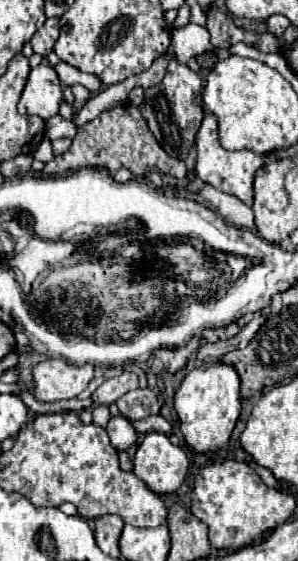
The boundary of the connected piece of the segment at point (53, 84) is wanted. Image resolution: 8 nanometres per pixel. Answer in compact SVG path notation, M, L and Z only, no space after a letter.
M46 63L34 67L26 81L24 93L18 101L18 113L50 119L58 115L60 103L62 103L62 89L56 71Z

